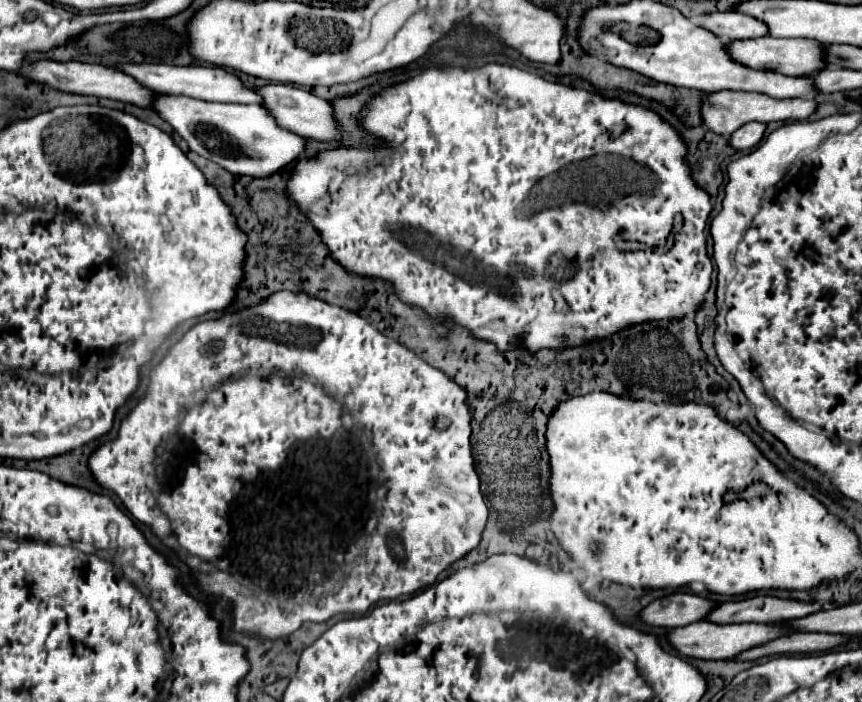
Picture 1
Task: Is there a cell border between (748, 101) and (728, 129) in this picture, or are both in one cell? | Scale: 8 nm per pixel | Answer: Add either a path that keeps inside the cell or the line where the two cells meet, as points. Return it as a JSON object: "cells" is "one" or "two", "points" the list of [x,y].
{"cells":"one","points":[[737,114]]}

